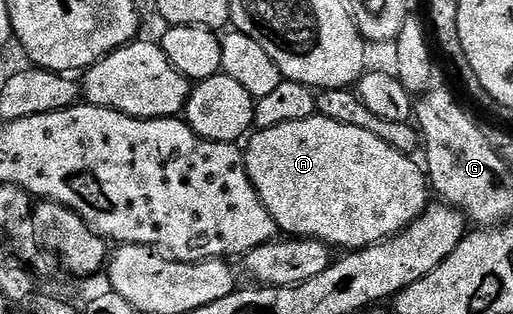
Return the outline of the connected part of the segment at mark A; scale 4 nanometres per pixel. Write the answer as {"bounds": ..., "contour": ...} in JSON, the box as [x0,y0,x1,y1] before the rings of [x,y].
{"bounds":[243,116,430,252],"contour":[[[313,116],[306,120],[294,120],[290,124],[278,124],[274,128],[256,130],[247,139],[247,142],[248,146],[245,145],[243,147],[246,172],[258,192],[262,204],[266,208],[266,212],[270,212],[270,216],[276,221],[277,227],[285,235],[319,238],[321,242],[327,242],[329,247],[348,246],[344,248],[355,252],[366,246],[375,246],[377,242],[383,242],[384,239],[390,238],[394,234],[399,234],[401,230],[407,230],[408,225],[415,218],[420,217],[430,205],[430,199],[428,199],[428,194],[430,195],[430,183],[425,171],[422,169],[421,163],[419,161],[416,163],[417,159],[415,157],[398,152],[390,144],[386,144],[386,140],[374,136],[374,132],[370,132],[369,130],[354,128],[350,124],[342,124],[333,118]]]}

